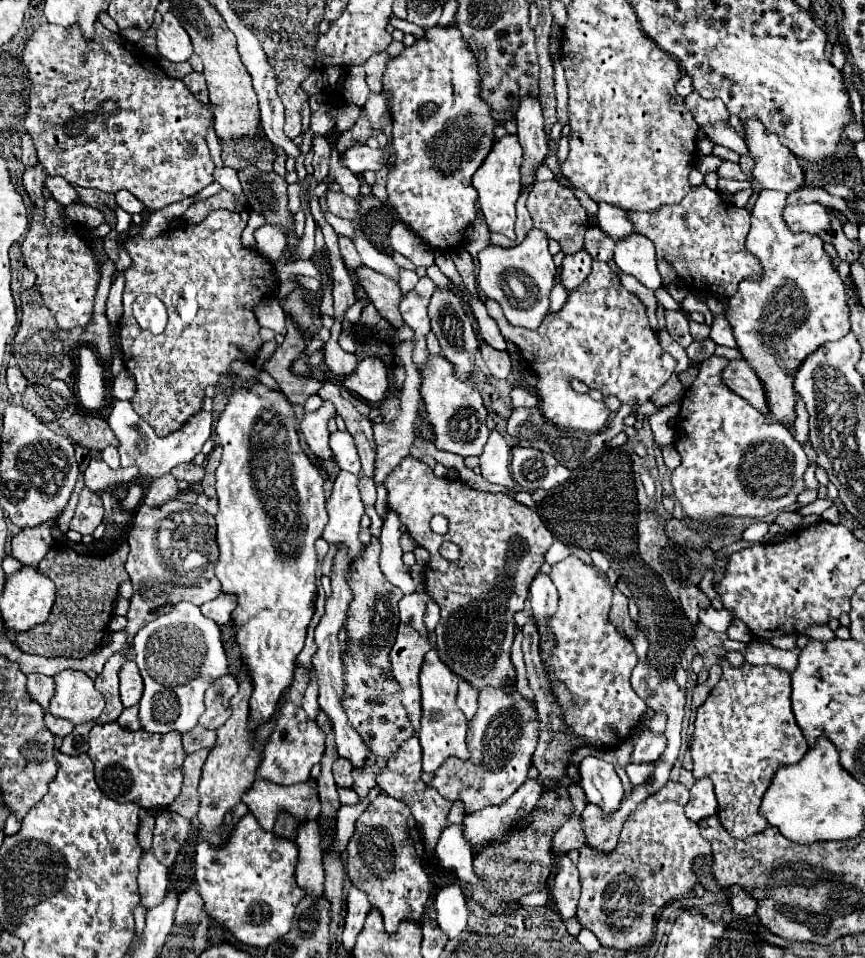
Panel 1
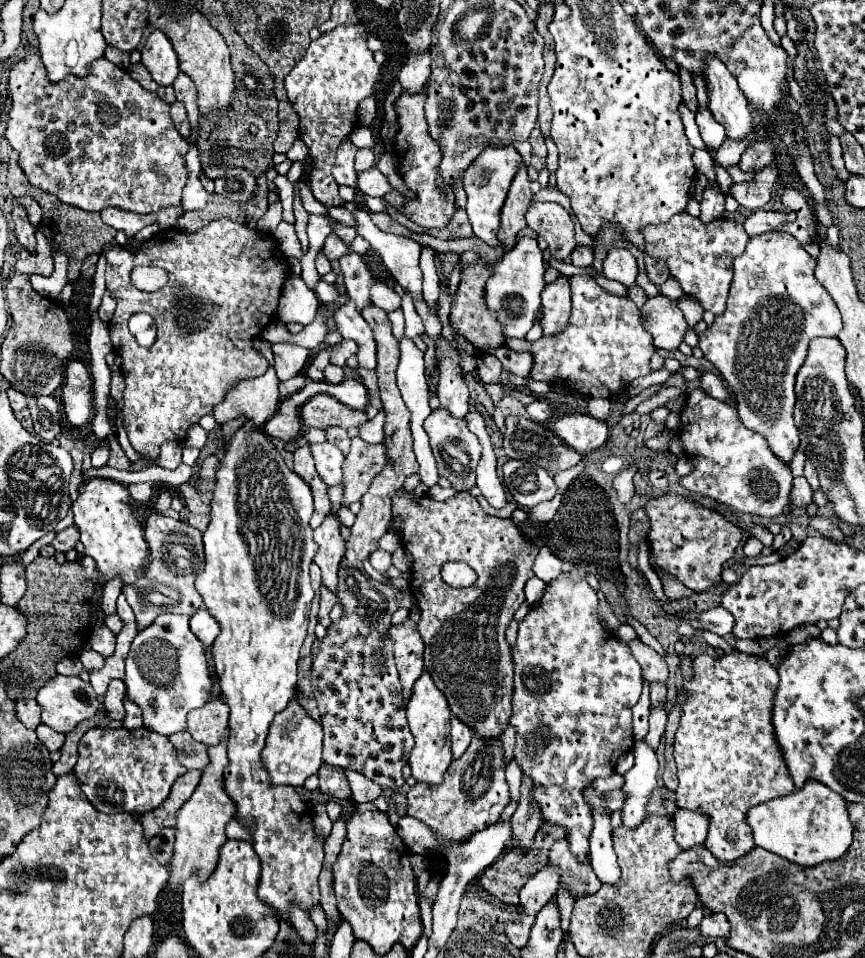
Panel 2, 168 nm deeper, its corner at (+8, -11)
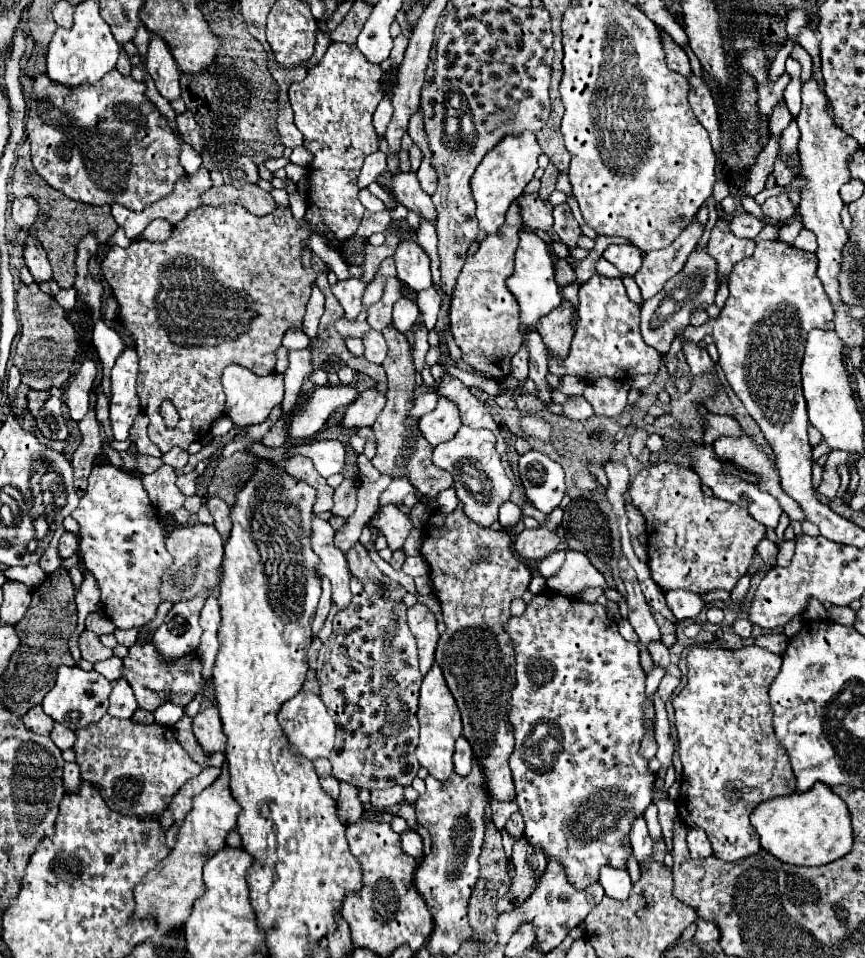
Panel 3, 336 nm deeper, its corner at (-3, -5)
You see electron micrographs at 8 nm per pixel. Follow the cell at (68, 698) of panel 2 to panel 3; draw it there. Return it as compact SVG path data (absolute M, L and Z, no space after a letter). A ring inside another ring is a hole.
M59 666L55 686L47 692L41 706L45 714L49 714L55 722L63 722L69 730L79 730L91 722L97 722L109 708L109 694L111 694L111 682L95 672L95 670L83 670L79 666Z

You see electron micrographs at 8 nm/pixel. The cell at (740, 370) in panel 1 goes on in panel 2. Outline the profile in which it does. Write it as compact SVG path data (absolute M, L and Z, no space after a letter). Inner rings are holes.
M702 372L700 382L702 382L702 390L704 390L708 396L712 396L712 398L716 398L716 400L722 400L722 402L730 402L730 400L732 400L732 394L728 392L728 388L726 388L726 384L722 382L720 376L716 376L716 374L712 374L712 372Z

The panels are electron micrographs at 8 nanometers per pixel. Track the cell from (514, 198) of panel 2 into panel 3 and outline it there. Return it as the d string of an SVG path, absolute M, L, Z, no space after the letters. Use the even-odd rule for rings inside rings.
M513 202L499 234L487 236L479 250L473 256L467 256L451 300L451 330L463 352L463 360L493 380L501 380L509 374L509 362L523 342L519 332L519 306L505 286L505 280L513 274L521 228L521 206Z

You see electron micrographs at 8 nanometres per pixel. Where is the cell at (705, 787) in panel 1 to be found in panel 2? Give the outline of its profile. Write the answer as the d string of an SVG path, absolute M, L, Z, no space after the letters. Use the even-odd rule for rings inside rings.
M676 810L674 822L676 822L674 840L676 840L676 844L680 844L682 850L690 850L694 846L704 844L706 832L708 832L706 816L700 816L700 812Z

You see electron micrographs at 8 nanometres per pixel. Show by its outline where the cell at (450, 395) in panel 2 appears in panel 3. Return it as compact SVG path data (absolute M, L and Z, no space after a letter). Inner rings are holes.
M441 396L439 404L433 412L425 414L419 420L419 428L423 432L423 436L427 438L427 442L435 448L437 444L449 440L455 436L455 432L461 426L461 418L459 418L459 406L455 402L451 402L449 398Z

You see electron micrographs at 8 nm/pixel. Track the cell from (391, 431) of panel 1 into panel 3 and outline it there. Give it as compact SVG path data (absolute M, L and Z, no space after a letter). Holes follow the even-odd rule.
M353 478L341 482L341 486L335 488L335 506L331 512L337 516L351 516L357 508L357 490L359 486Z

